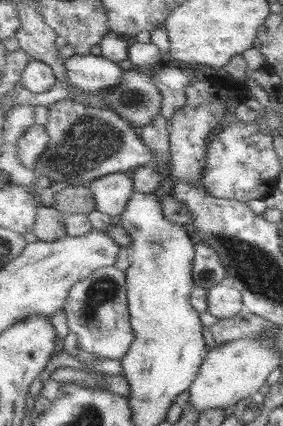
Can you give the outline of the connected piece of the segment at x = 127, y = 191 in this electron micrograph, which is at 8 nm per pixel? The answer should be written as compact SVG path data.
M116 172L95 179L88 185L95 195L97 209L108 215L121 216L135 192L133 178Z

